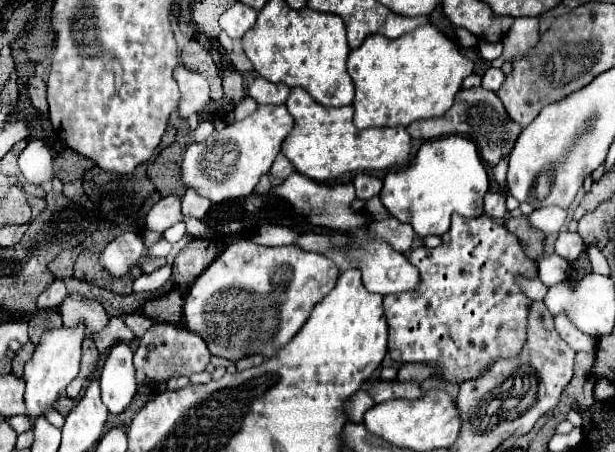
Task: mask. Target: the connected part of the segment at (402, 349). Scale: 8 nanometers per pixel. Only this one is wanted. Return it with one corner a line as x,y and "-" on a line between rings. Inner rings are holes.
453,216
451,228
443,234
443,244
439,248
421,246
411,250
407,258
419,268
419,292
403,292
385,296
383,300
389,324
389,354
395,362
437,362
443,368
445,380
461,384
473,376
479,376
491,360
511,358
521,350
525,342
527,306
531,300
521,294
513,278
517,274
535,276
537,262
523,254
519,240
511,232
485,216
473,220

